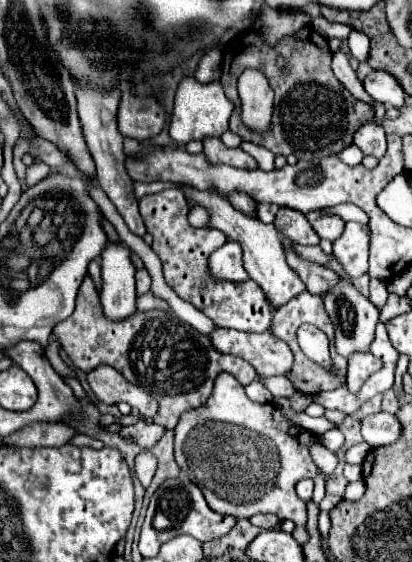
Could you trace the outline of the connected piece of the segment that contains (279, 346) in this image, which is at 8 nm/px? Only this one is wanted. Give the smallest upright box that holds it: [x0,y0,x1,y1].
[209,328,293,376]

